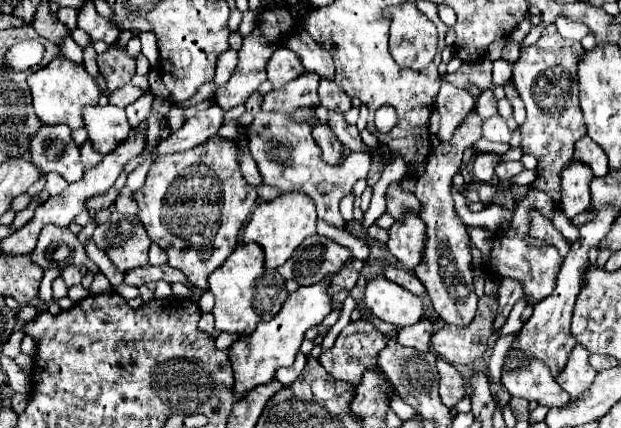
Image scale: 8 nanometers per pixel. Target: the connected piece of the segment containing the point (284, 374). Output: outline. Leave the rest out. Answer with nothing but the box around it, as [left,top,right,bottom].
[276,353,306,387]

